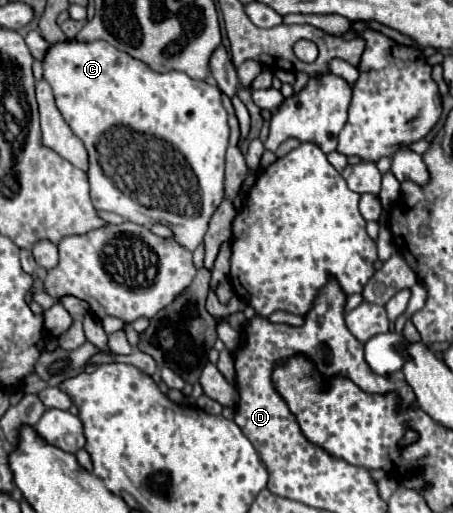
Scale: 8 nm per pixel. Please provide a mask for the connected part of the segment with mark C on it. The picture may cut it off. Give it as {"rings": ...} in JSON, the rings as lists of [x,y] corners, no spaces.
{"rings":[[[107,41],[55,43],[43,59],[43,69],[43,77],[53,87],[57,109],[89,151],[87,175],[93,207],[113,211],[139,225],[155,225],[161,221],[175,233],[181,245],[193,251],[203,241],[209,217],[217,211],[225,195],[223,181],[229,125],[219,87],[193,81],[181,71],[157,73],[143,61],[113,49]]]}

